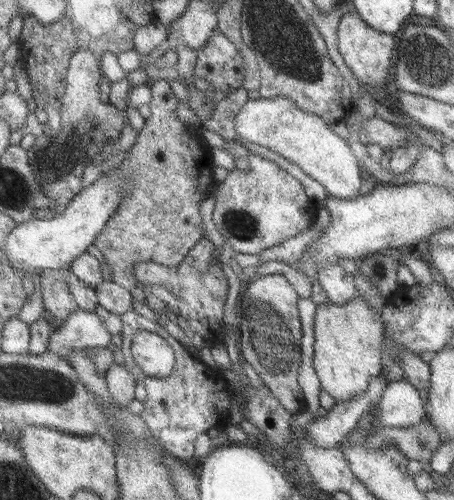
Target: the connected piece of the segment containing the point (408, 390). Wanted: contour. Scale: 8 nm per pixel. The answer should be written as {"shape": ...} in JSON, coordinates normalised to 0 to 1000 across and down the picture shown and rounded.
{"shape":[[[885,758],[859,762],[844,776],[817,842],[830,840],[839,856],[888,856],[923,846],[934,832],[936,810],[919,778]]]}

